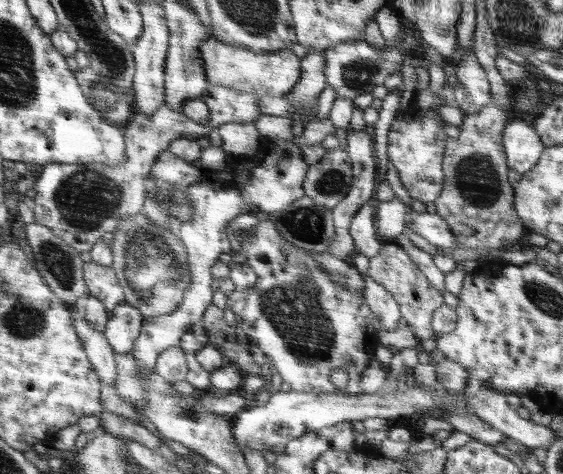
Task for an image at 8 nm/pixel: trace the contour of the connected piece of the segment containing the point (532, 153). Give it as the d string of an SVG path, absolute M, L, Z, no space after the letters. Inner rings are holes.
M523 119L507 123L502 139L507 167L522 175L536 166L545 148L532 124Z

